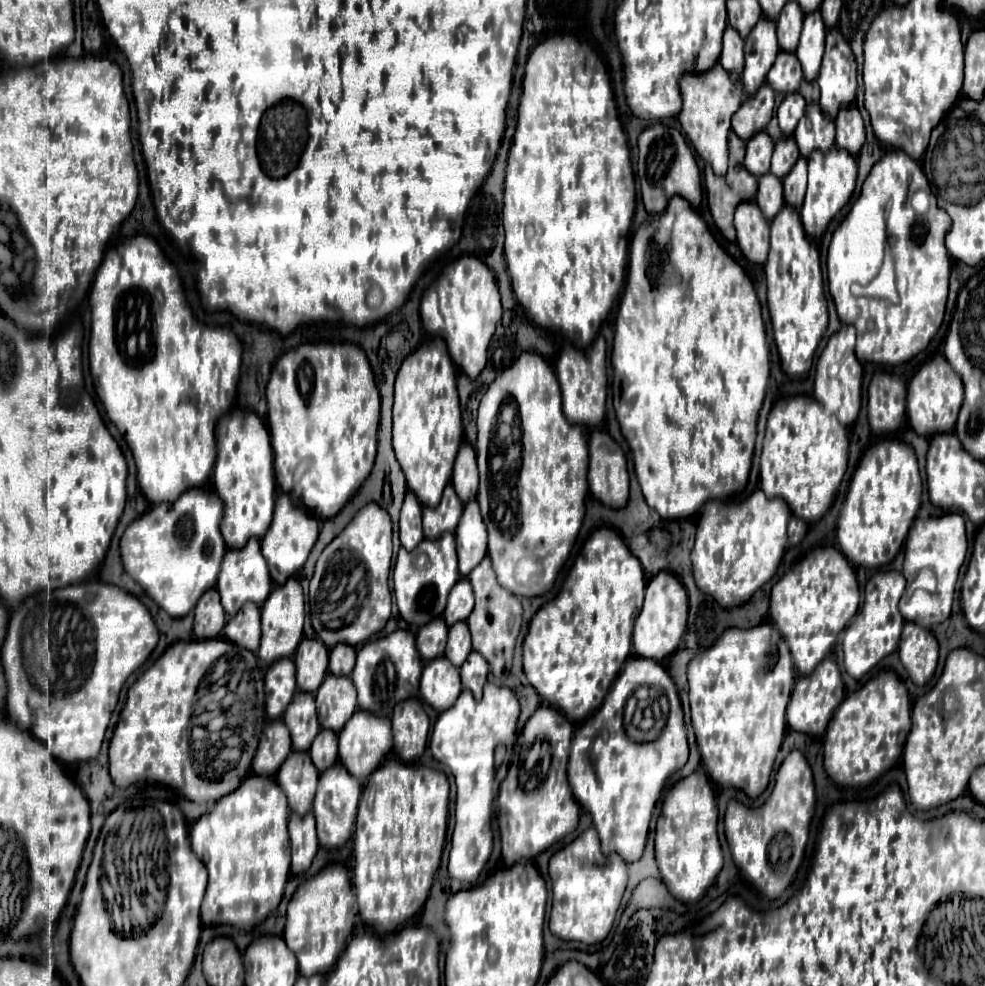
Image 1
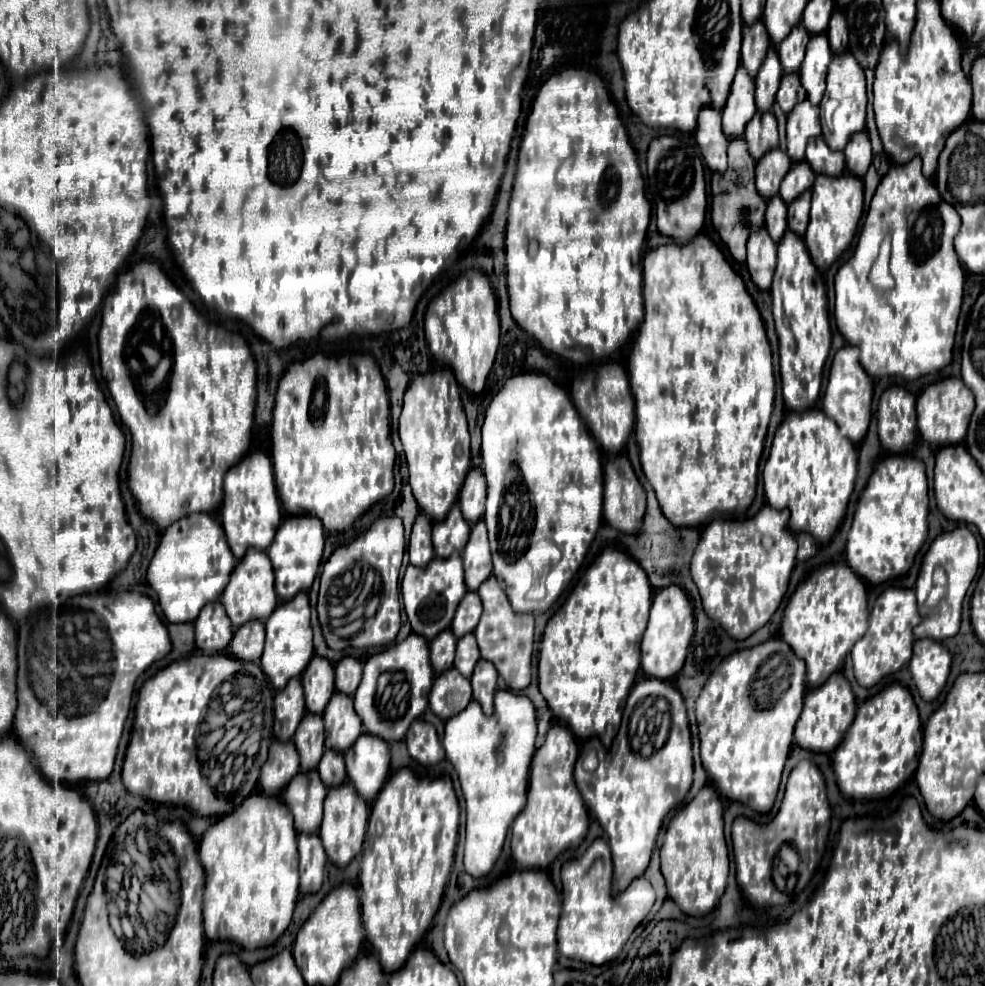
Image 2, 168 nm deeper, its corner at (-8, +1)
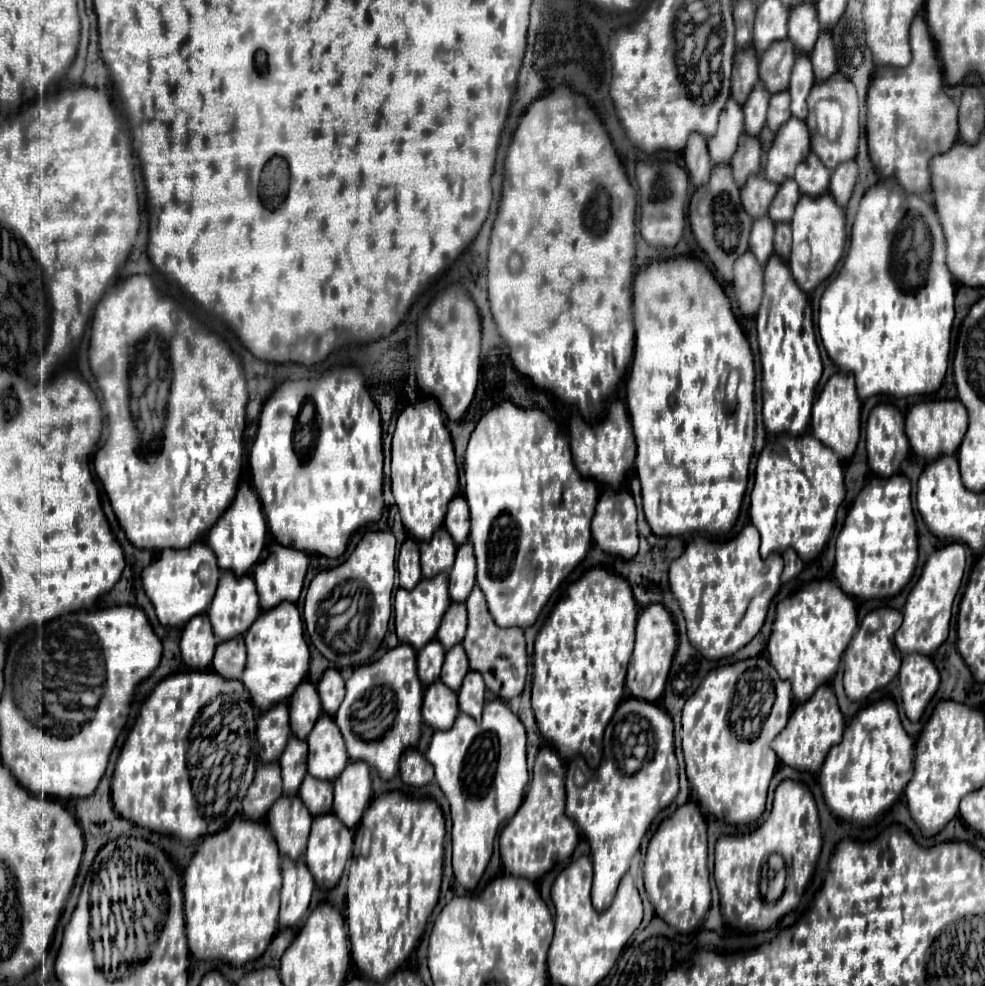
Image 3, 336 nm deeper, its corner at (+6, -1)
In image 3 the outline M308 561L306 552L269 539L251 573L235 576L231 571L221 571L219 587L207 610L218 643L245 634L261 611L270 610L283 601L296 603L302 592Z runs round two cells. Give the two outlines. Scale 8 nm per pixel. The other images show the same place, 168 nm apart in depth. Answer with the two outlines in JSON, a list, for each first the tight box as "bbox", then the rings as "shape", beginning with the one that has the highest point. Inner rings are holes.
[{"bbox":[251,539,308,611],"shape":[[[269,539],[260,553],[251,575],[253,583],[256,583],[257,597],[260,602],[261,611],[274,608],[283,601],[296,603],[300,598],[300,592],[304,584],[306,570],[308,569],[308,554],[296,551],[296,548],[285,547],[282,544]]]},{"bbox":[207,571,261,643],"shape":[[[221,571],[219,587],[217,587],[214,599],[209,610],[207,610],[218,643],[245,634],[260,615],[260,612],[261,607],[257,597],[256,583],[253,583],[251,573],[235,576],[231,571]]]}]

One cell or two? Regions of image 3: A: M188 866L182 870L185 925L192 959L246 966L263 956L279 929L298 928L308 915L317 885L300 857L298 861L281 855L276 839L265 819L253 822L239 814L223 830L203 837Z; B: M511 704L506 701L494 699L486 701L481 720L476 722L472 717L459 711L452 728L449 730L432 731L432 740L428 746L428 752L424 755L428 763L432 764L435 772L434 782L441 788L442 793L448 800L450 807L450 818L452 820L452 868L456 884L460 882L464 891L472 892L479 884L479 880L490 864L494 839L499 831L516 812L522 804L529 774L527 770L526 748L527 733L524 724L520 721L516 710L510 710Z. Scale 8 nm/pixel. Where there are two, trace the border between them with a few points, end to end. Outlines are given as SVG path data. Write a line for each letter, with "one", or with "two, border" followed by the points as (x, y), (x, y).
A: two, border (282, 856), (280, 905), (277, 913), (279, 928)
B: one

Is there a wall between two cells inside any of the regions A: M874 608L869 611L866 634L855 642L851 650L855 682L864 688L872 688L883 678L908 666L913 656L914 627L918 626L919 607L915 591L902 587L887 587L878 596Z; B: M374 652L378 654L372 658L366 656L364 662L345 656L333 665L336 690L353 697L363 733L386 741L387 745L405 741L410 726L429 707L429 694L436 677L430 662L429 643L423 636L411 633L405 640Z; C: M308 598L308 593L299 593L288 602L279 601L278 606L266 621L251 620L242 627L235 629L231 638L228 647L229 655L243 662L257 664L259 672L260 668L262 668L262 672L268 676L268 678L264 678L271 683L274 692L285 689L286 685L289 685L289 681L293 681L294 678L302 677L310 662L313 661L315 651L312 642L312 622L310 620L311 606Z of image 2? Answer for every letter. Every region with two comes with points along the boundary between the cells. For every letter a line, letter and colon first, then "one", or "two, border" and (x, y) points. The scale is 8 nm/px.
A: one
B: two, border (363, 662), (361, 679), (352, 694), (353, 696)
C: two, border (263, 621), (262, 626), (265, 631), (264, 644), (257, 664)

